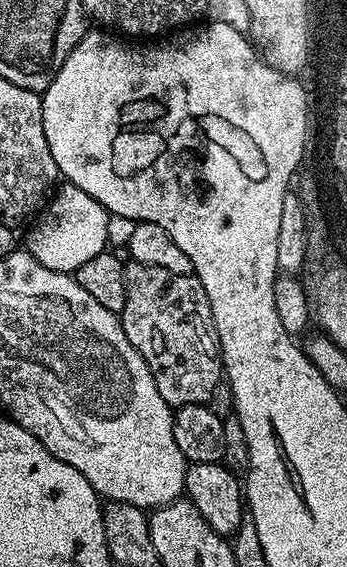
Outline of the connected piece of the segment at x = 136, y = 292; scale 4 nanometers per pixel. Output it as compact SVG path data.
M129 260L124 267L126 279L126 303L118 314L126 339L142 355L154 375L158 395L173 407L183 405L208 405L216 393L216 384L222 381L220 340L216 338L216 324L210 311L210 299L206 299L206 287L192 273L175 273L162 267L143 265Z

